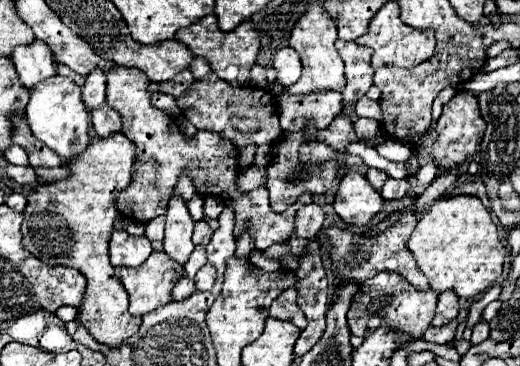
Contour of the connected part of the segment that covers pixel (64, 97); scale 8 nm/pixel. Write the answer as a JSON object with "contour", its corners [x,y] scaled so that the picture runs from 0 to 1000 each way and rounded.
{"contour":[[[115,202],[100,208],[100,219],[81,219],[58,251],[58,279],[50,295],[50,333],[62,366],[77,388],[85,388],[92,404],[100,404],[119,432],[119,443],[127,443],[138,426],[158,421],[173,383],[169,377],[173,317],[162,295],[154,251],[158,251],[154,235],[146,235],[138,213],[115,208]]]}

